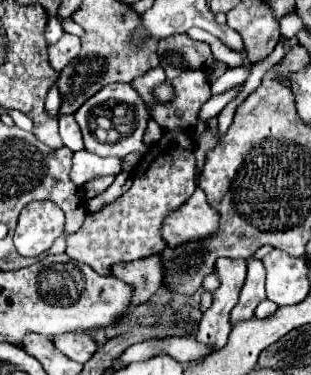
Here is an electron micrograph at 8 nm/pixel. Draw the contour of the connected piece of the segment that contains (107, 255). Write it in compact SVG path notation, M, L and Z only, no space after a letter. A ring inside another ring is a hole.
M188 68L184 70L178 78L172 80L172 86L176 90L176 98L172 100L172 104L156 104L152 98L152 90L156 84L141 84L141 77L137 77L134 82L130 82L130 86L134 90L140 92L150 116L162 126L162 138L152 144L148 148L148 152L142 156L138 168L134 170L132 176L132 186L130 190L126 190L118 200L114 200L112 204L104 206L100 212L96 214L88 214L82 228L76 234L66 234L66 254L82 264L88 264L92 270L96 270L102 276L110 276L112 274L112 266L120 264L120 262L132 262L132 260L140 260L152 254L158 254L166 248L166 242L162 238L162 226L166 216L170 216L172 212L176 212L194 192L196 188L196 164L194 164L194 138L190 134L192 126L198 124L198 112L202 108L202 104L212 96L210 92L210 74L208 68Z

